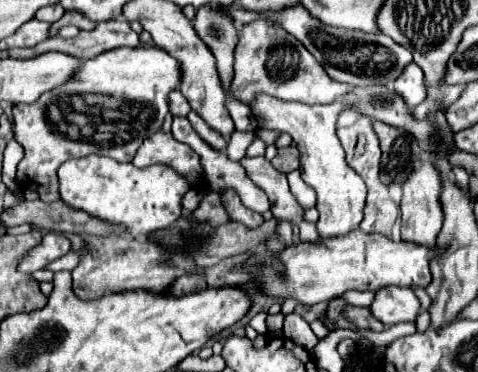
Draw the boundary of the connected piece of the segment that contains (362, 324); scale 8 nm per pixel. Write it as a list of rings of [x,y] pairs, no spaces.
[[[347,306],[347,310],[345,310],[345,314],[347,314],[347,318],[359,328],[359,330],[363,330],[363,328],[369,328],[369,330],[377,330],[377,332],[381,332],[381,330],[385,330],[385,326],[371,314],[371,310],[369,308],[359,308],[359,306]]]

